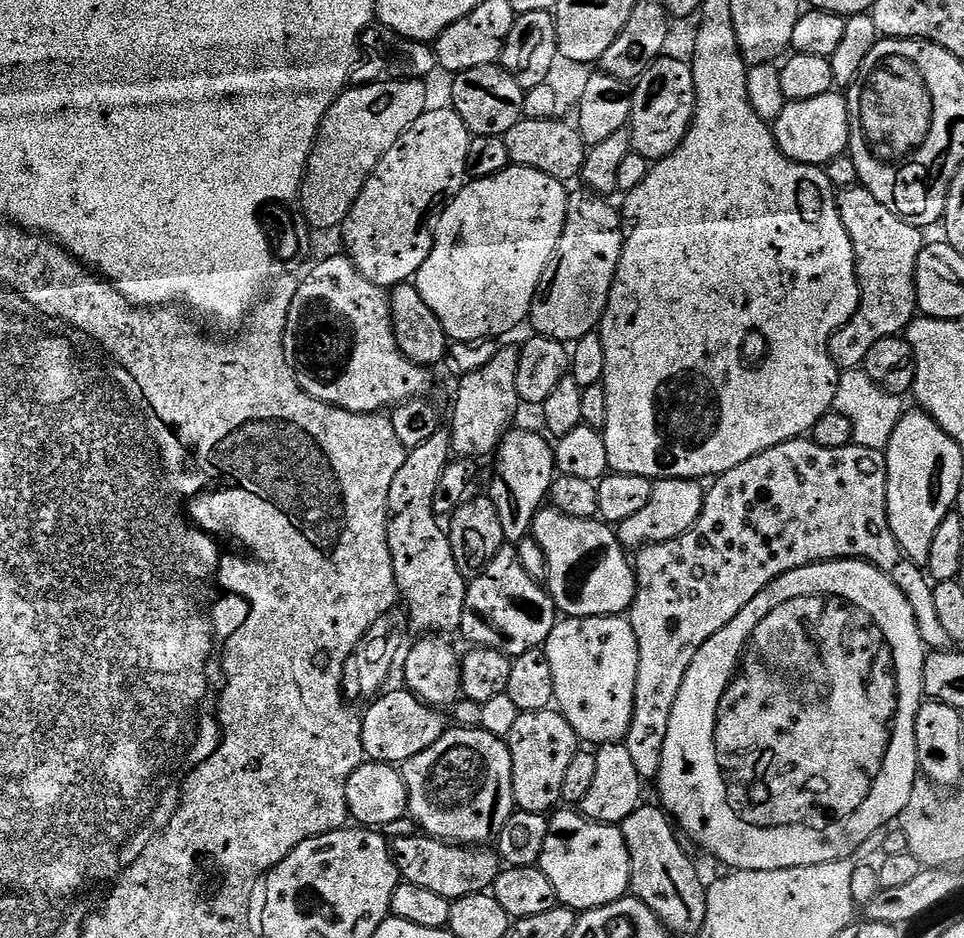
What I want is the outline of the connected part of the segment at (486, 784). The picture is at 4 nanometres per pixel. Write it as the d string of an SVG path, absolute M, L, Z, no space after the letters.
M449 727L448 731L422 754L414 754L402 766L406 790L409 794L407 815L416 819L421 833L450 844L488 846L500 835L502 826L517 811L512 781L512 759L507 743L484 728Z

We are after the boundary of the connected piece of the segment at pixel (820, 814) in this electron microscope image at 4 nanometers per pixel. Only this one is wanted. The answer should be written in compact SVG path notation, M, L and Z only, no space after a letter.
M823 560L817 564L802 566L798 570L790 570L786 574L782 574L774 582L767 584L762 590L762 594L758 594L754 598L754 602L750 602L750 606L746 606L742 610L742 614L738 614L738 618L734 618L734 622L722 626L722 630L718 630L718 634L714 634L714 638L710 638L710 642L706 642L706 646L702 646L702 650L698 650L698 654L694 654L694 662L690 666L690 670L686 670L686 678L682 682L682 690L678 694L678 702L674 702L674 710L670 714L670 727L666 729L666 742L662 742L662 766L654 781L655 787L660 787L661 801L659 800L659 803L669 817L675 821L679 831L685 837L688 835L698 847L705 848L714 859L721 860L726 866L725 869L728 870L738 872L790 870L798 866L818 866L826 862L838 862L855 857L860 851L862 842L866 842L866 838L870 838L870 834L874 834L874 830L888 828L893 822L899 821L902 810L906 810L906 802L910 802L910 790L914 790L914 782L918 779L920 763L916 753L914 722L918 718L920 705L925 699L925 655L926 649L922 642L922 634L918 630L914 610L910 606L906 594L902 594L902 590L898 590L898 586L892 581L889 573L869 564L867 560Z

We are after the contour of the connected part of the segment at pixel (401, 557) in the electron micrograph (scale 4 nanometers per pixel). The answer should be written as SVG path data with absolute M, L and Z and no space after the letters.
M439 430L424 445L409 451L402 470L398 470L398 475L390 485L390 558L411 631L420 632L416 634L440 634L445 631L443 628L459 629L468 593L469 581L454 562L454 550L448 541L448 533L434 510L434 490L438 490L438 482L442 482L442 474L453 456L451 435Z

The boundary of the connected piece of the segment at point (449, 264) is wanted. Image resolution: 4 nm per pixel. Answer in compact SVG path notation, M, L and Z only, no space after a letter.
M509 166L497 176L465 183L464 189L448 201L434 224L432 249L417 270L414 283L422 302L434 310L446 330L449 341L471 342L499 338L529 319L532 299L542 282L542 274L554 258L570 195L565 181L550 178L533 168Z

